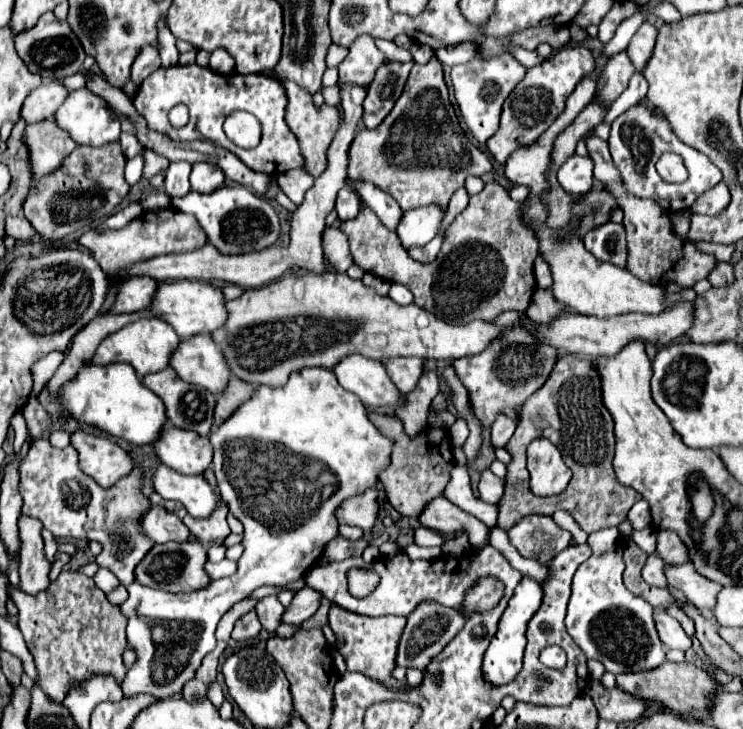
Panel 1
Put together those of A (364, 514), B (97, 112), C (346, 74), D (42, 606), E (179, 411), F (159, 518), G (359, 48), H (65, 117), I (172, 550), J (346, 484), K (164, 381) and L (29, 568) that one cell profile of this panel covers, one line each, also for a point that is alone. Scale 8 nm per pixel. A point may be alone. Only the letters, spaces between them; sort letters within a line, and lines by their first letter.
A
B H
C G
D
E K
F
I
J
L

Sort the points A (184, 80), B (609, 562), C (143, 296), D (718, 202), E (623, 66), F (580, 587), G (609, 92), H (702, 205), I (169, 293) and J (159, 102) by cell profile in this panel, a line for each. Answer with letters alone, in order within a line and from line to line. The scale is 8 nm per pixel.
A J
B F
C
D H
E G
I

